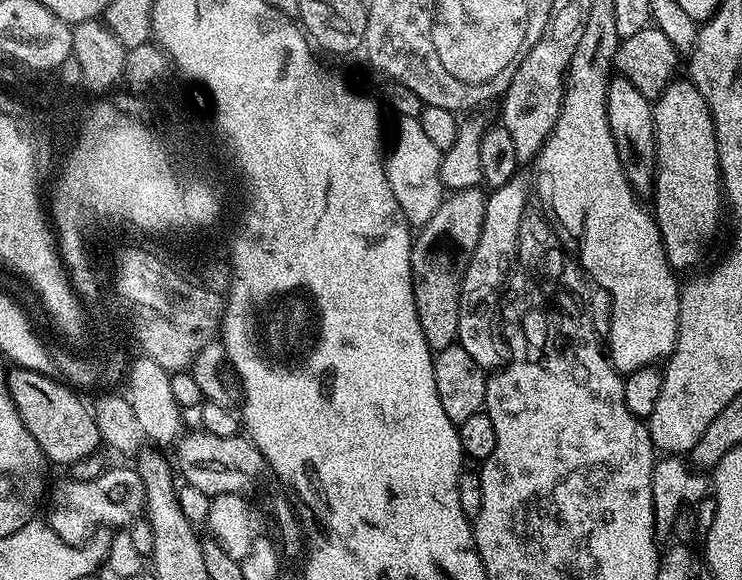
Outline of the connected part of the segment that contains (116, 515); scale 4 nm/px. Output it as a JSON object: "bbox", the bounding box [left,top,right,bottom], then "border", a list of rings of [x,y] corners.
{"bbox":[46,467,146,545],"border":[[[109,467],[92,481],[76,481],[63,478],[51,487],[48,503],[50,514],[46,516],[55,533],[67,544],[83,545],[96,528],[100,526],[129,527],[139,519],[146,508],[145,487],[141,476],[133,467]]]}

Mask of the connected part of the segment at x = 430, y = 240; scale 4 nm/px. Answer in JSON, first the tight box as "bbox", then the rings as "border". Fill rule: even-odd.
{"bbox":[411,187,487,351],"border":[[[481,187],[464,188],[451,193],[443,200],[436,214],[419,229],[412,245],[411,270],[412,292],[419,314],[419,324],[429,348],[440,351],[455,343],[458,318],[460,317],[461,282],[464,280],[468,259],[481,237],[485,221],[487,195]]]}

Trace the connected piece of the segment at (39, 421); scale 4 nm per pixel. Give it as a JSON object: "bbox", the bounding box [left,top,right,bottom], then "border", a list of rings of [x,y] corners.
{"bbox":[8,367,101,466],"border":[[[13,367],[8,372],[8,392],[14,406],[34,442],[44,452],[49,461],[69,466],[86,459],[101,447],[100,431],[96,425],[95,415],[75,396],[67,383],[54,380],[51,375],[32,372],[30,369]]]}

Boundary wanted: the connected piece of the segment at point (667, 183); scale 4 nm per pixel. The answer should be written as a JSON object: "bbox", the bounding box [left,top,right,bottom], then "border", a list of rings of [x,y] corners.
{"bbox":[652,78,722,269],"border":[[[687,78],[673,79],[666,90],[654,101],[652,121],[656,127],[656,166],[654,169],[654,219],[664,249],[673,269],[692,268],[700,260],[704,247],[716,236],[722,212],[722,189],[720,187],[720,166],[716,157],[716,135],[712,115],[706,106],[706,98]]]}

